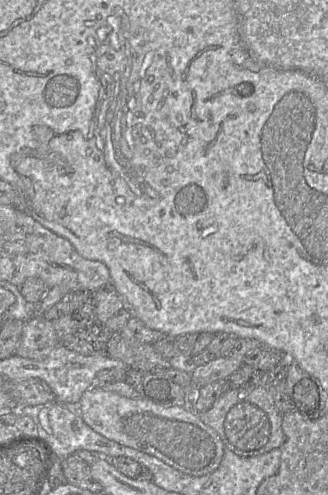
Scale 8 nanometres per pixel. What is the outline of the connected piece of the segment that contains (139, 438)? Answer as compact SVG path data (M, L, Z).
M94 385L78 402L84 422L102 436L153 455L190 476L215 471L224 455L224 443L217 432L206 425L200 414L187 407L165 407L139 396L128 398Z

